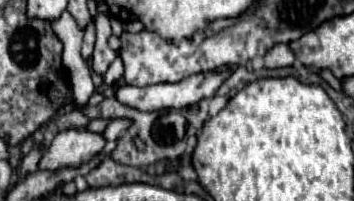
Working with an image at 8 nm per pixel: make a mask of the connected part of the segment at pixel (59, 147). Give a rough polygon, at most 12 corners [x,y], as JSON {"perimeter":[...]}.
{"perimeter":[[85,129],[61,131],[39,169],[89,163],[105,139]]}

